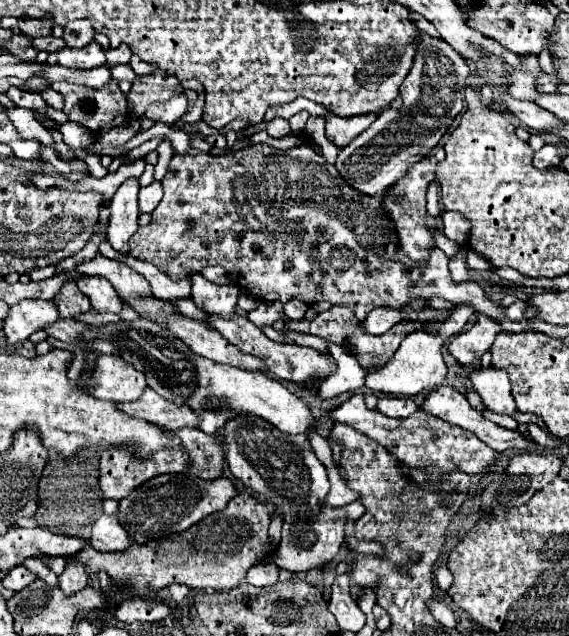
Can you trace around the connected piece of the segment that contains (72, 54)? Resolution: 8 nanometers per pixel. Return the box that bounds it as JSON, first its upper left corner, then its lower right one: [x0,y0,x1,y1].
[57,41,105,69]

